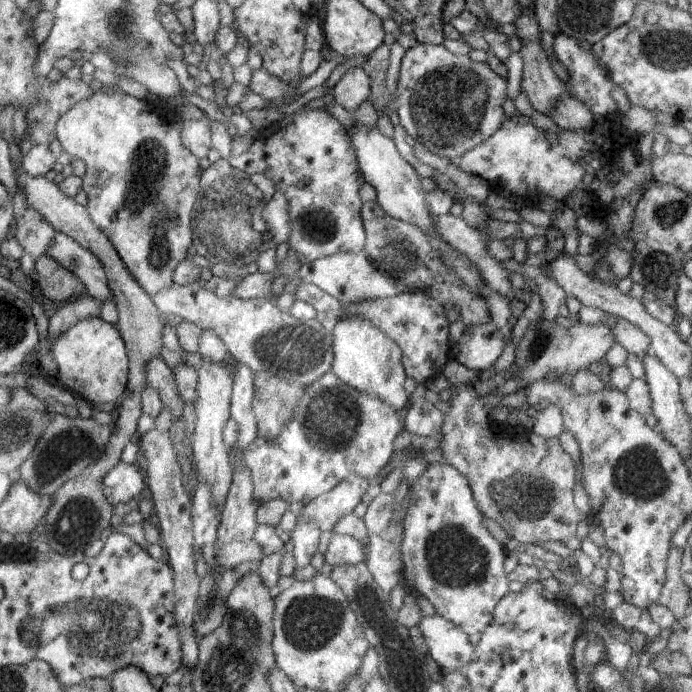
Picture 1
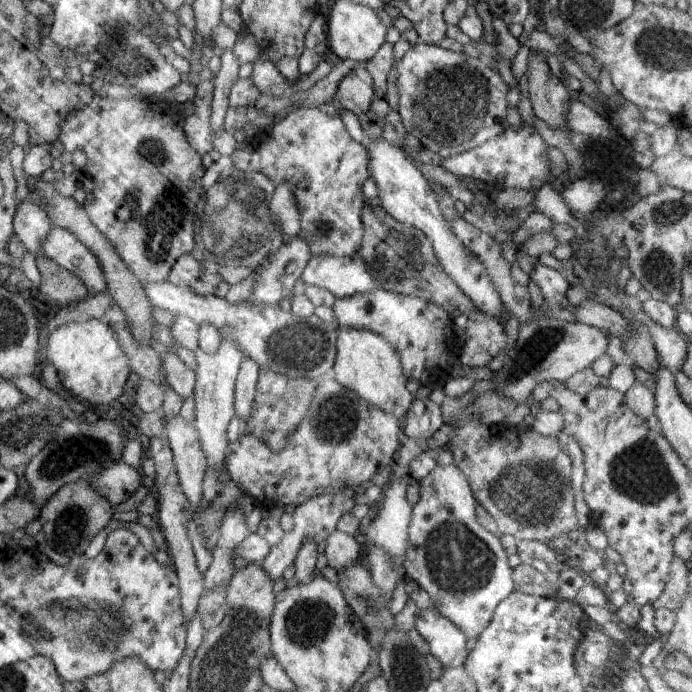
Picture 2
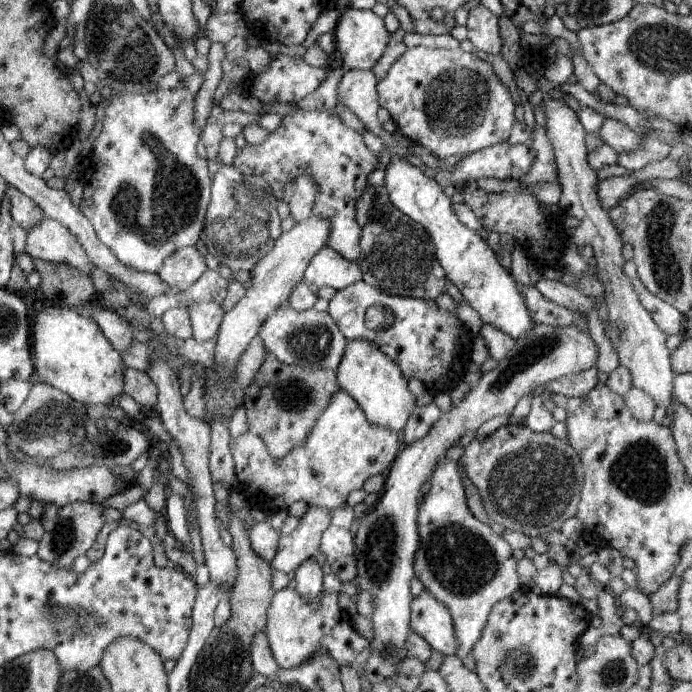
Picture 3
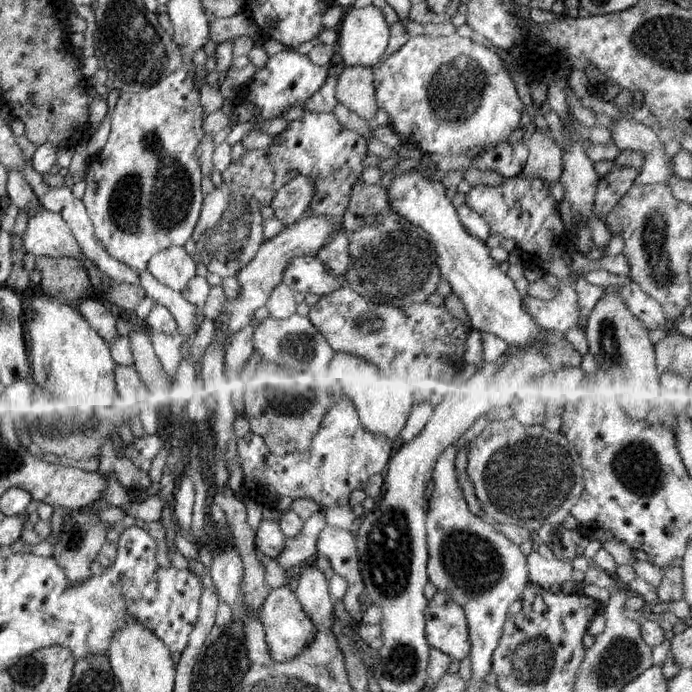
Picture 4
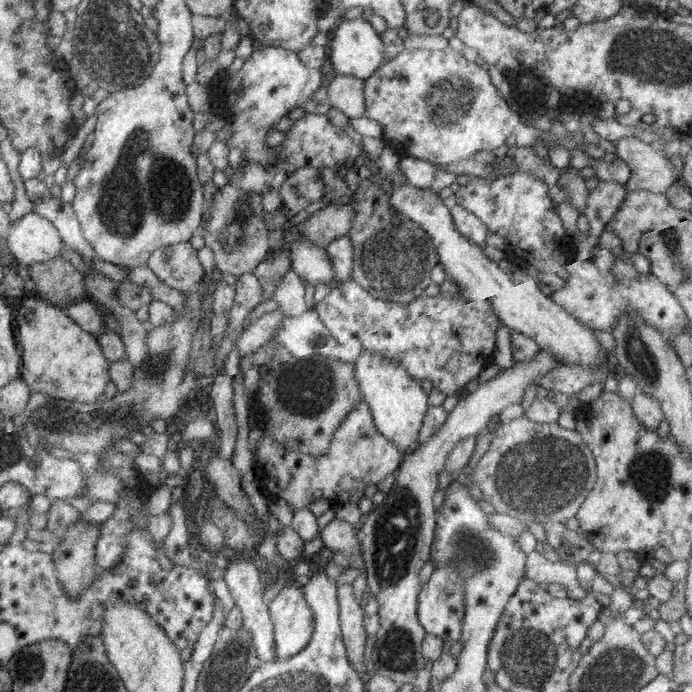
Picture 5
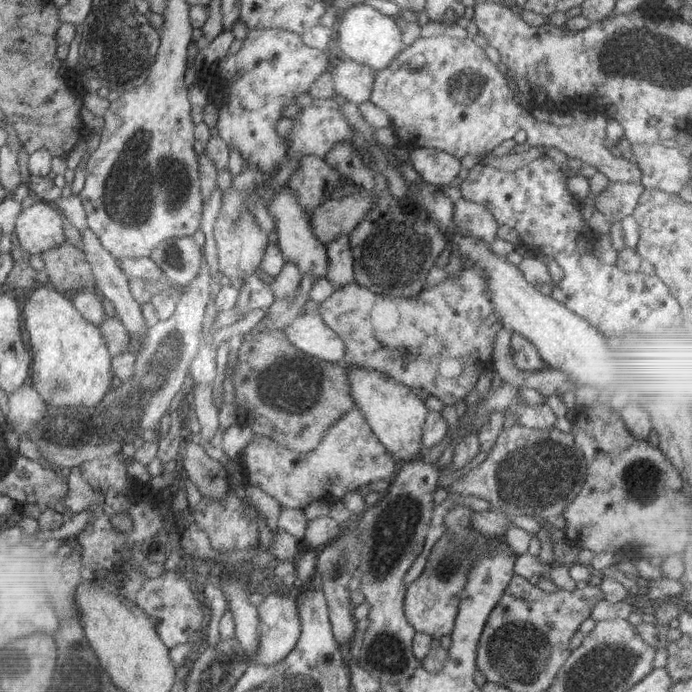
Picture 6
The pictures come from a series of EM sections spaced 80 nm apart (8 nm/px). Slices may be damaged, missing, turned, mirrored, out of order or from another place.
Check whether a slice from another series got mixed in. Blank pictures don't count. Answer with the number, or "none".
none

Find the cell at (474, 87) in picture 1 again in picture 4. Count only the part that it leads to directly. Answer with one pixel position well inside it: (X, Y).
(448, 93)

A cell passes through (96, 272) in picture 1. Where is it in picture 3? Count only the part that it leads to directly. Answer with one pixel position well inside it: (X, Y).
(51, 241)

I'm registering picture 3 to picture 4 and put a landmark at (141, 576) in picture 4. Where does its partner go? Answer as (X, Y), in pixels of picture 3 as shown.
(133, 578)

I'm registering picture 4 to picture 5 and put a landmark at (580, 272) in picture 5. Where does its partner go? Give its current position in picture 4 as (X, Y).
(562, 276)

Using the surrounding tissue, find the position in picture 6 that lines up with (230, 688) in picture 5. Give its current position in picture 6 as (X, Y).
(218, 691)

